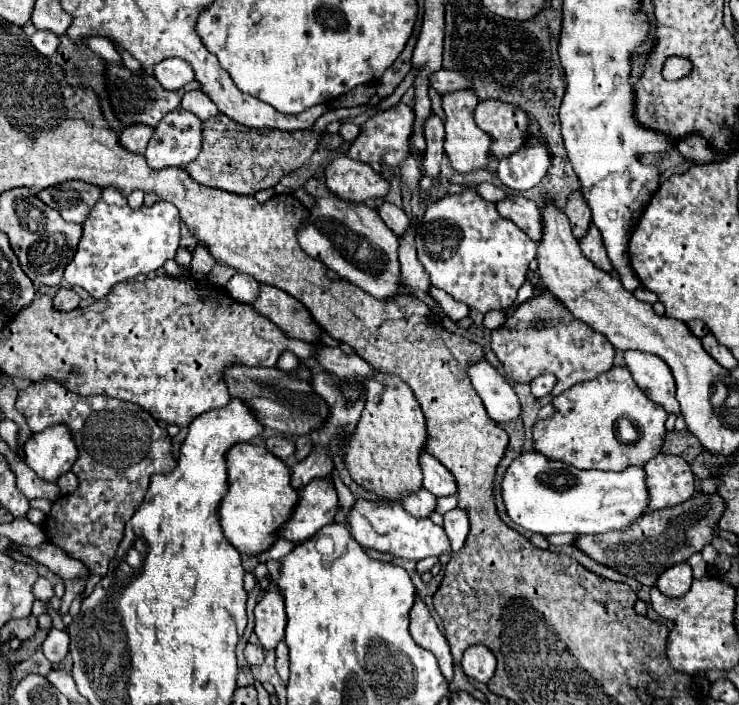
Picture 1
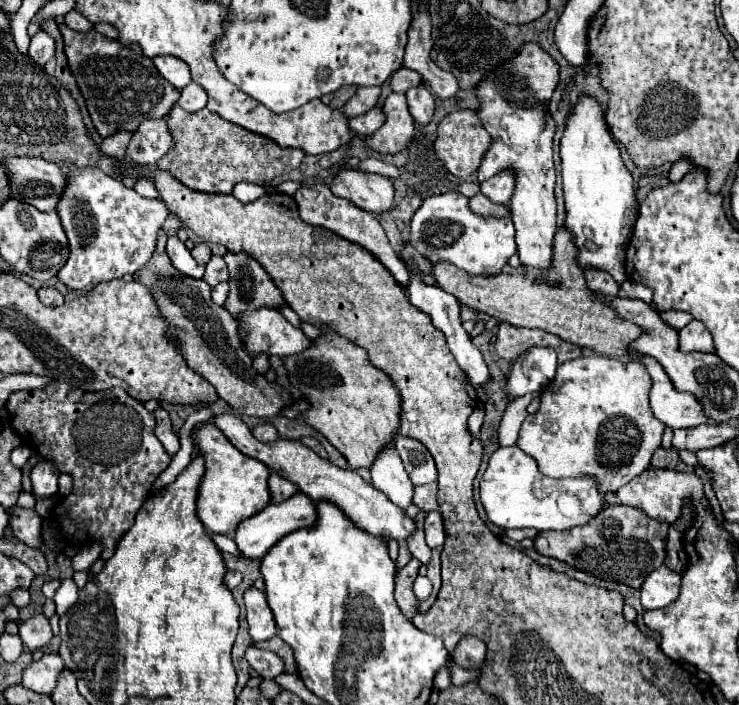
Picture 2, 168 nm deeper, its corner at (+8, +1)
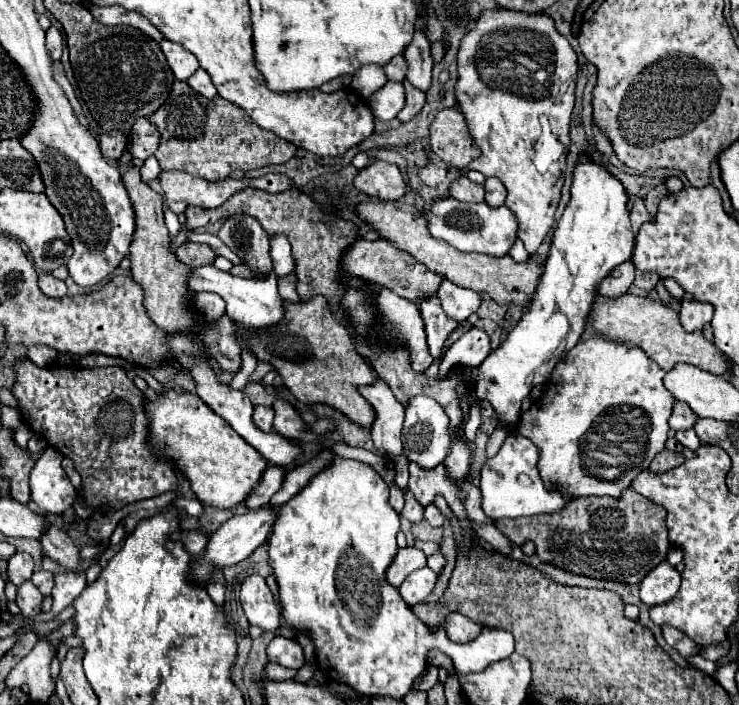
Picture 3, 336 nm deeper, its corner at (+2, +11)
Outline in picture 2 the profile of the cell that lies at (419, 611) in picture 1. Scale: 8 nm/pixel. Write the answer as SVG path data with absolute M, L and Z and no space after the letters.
M412 558L398 574L396 574L394 596L398 604L398 608L402 610L402 614L410 620L418 614L418 602L413 592L414 580L418 576L418 568L420 562L416 558Z

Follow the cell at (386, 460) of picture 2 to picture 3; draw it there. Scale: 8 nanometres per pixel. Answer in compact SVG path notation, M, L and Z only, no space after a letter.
M376 378L372 384L360 386L358 392L372 404L376 418L372 424L372 440L378 452L384 456L400 456L404 452L400 430L404 422L404 406L394 398L390 386Z

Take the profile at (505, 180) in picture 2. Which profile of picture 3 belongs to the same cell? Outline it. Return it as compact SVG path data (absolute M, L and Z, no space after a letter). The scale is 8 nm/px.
M486 178L486 182L484 182L484 190L486 190L486 198L484 198L484 202L486 202L490 208L498 208L498 206L504 204L504 200L506 200L506 188L502 186L500 180Z

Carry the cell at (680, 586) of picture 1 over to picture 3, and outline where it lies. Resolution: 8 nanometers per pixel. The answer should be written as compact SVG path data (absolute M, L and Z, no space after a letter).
M666 560L658 564L640 582L640 600L646 606L658 606L674 598L680 588L680 574Z

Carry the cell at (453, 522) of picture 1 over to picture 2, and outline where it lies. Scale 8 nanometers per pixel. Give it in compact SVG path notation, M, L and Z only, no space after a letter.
M428 512L426 520L424 520L423 530L425 534L426 544L430 548L442 548L446 542L446 532L444 532L444 518L442 514L436 512Z

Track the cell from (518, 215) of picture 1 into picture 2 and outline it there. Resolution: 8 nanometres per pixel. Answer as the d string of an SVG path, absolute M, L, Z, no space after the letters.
M484 194L472 196L470 198L470 208L476 214L480 214L480 216L500 216L500 218L508 218L510 216L510 208L506 204L494 204Z

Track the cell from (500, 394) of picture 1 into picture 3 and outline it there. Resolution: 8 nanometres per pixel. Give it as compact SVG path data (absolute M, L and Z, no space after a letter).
M448 280L442 282L442 286L438 290L438 298L442 302L444 312L454 320L466 320L482 304L482 296L478 292L456 286L456 284L448 282Z

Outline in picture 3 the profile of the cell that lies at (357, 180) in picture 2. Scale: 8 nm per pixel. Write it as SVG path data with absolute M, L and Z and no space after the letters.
M372 162L368 168L362 168L354 180L354 186L368 194L370 198L382 200L400 200L406 194L406 182L396 164Z

